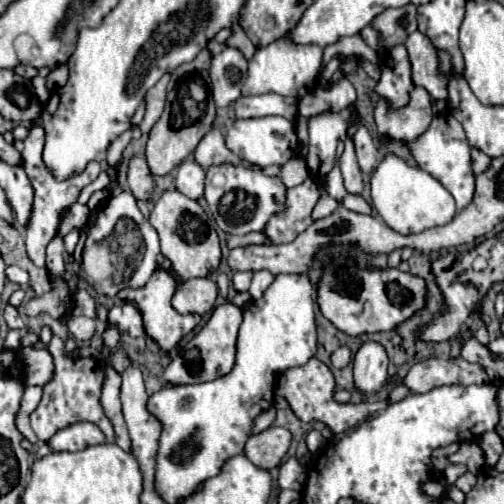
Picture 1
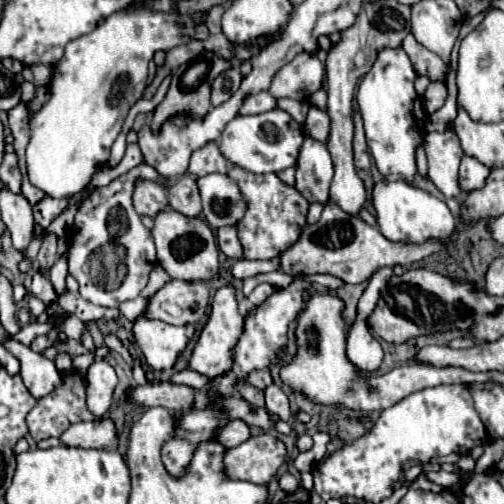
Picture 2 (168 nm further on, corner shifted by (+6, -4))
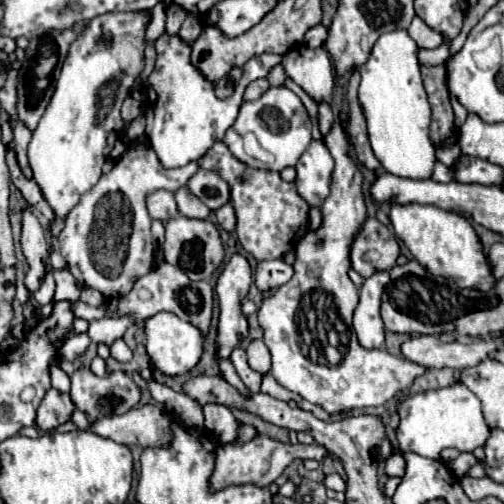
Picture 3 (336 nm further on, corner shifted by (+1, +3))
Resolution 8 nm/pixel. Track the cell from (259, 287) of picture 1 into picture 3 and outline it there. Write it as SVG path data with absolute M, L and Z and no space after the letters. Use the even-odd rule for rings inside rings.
M281 259L259 261L255 271L255 285L259 291L271 291L285 285L293 277L293 267Z

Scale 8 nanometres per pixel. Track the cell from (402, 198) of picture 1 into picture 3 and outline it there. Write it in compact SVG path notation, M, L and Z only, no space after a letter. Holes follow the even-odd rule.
M391 201L389 221L395 229L395 235L409 247L413 257L431 273L447 277L457 287L491 289L491 285L495 283L487 257L481 249L479 237L463 215L445 211L437 205L421 205L421 203L401 205L397 201Z

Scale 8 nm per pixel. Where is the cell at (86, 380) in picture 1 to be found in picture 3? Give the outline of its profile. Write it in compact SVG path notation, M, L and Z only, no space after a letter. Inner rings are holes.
M49 389L37 409L37 427L47 433L57 429L59 425L71 421L71 415L75 411L75 403L71 401L69 393L61 393L57 389Z

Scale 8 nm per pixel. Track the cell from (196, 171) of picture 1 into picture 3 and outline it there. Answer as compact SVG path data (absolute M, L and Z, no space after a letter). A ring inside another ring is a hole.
M183 185L175 191L175 199L177 199L179 213L185 217L207 219L211 215L211 209L207 209L207 205L203 205L203 201L199 201L199 197L195 197L187 185Z

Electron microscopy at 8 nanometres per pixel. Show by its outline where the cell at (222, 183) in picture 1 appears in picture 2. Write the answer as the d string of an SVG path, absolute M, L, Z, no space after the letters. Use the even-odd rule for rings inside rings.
M208 174L196 178L202 198L202 214L212 228L234 226L246 210L246 202L238 184L224 174Z

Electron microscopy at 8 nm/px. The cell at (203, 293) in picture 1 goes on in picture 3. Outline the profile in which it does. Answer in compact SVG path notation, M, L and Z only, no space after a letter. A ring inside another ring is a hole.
M161 261L155 265L155 269L151 269L151 273L147 273L147 277L141 277L135 283L131 293L127 293L119 299L119 307L115 313L105 311L101 307L91 307L83 301L71 303L71 311L75 317L85 319L85 321L93 321L93 319L101 319L101 317L121 317L127 313L131 313L135 317L135 321L145 321L147 317L153 317L159 311L171 311L179 319L197 325L201 329L201 333L205 335L209 329L209 323L211 323L211 313L213 313L213 287L207 281L191 281L181 269L175 269L173 265L167 265L165 261Z

